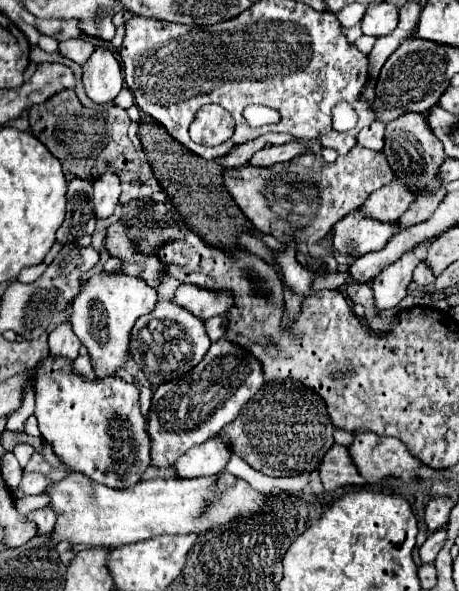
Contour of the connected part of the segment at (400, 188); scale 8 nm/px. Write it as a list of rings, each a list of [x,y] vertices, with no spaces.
[[[399,180],[375,190],[361,206],[361,214],[379,220],[379,222],[395,222],[409,206],[415,202],[417,194],[405,188]]]

